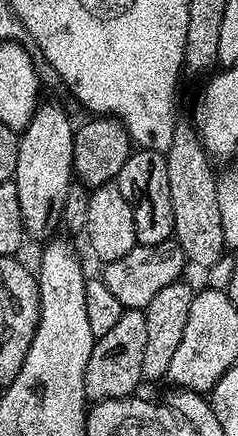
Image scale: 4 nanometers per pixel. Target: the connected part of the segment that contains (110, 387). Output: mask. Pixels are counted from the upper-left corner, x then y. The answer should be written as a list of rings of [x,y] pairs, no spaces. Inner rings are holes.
[[[125,309],[115,326],[107,334],[95,339],[92,354],[89,355],[85,370],[86,399],[90,402],[100,400],[119,400],[121,396],[131,396],[141,385],[145,343],[148,340],[148,326],[145,311]]]

